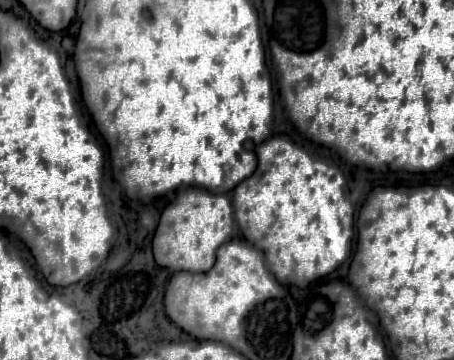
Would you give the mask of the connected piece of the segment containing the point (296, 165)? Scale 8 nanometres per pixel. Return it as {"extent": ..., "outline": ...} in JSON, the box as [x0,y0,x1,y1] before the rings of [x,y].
{"extent":[232,137,354,287],"outline":[[[270,137],[266,139],[258,151],[258,167],[256,171],[238,183],[232,191],[232,205],[236,223],[244,235],[244,239],[262,249],[266,255],[266,265],[278,277],[280,283],[290,283],[296,287],[308,285],[310,281],[332,273],[340,267],[352,247],[352,223],[354,223],[354,209],[346,195],[346,181],[338,167],[328,165],[320,159],[310,157],[304,149],[294,145],[284,137]]]}

